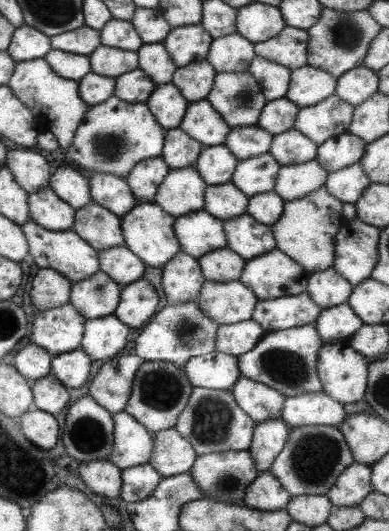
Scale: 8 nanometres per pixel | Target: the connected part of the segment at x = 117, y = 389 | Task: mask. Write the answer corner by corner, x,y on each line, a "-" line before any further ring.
121,353
121,357
107,359
105,365
89,378
89,393
95,403
110,414
123,411
135,372
143,362
134,353

